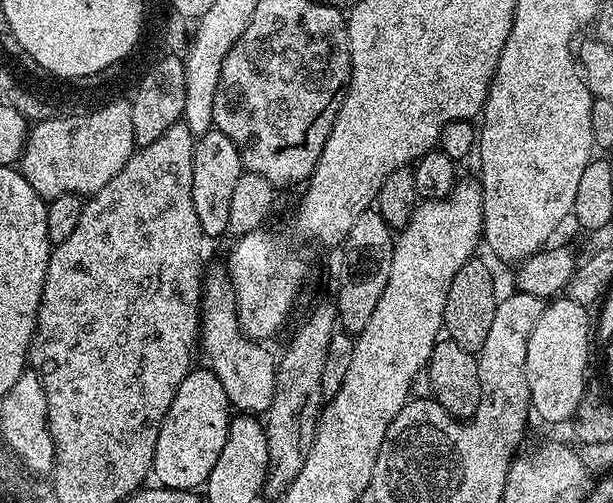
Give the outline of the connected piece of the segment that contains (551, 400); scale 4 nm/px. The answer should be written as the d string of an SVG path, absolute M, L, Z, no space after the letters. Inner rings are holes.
M557 296L547 303L538 324L534 326L526 344L526 376L529 378L529 394L534 394L531 401L534 414L544 422L564 422L573 417L576 401L580 396L581 373L585 361L585 321L590 315L589 309L577 301L565 296Z

